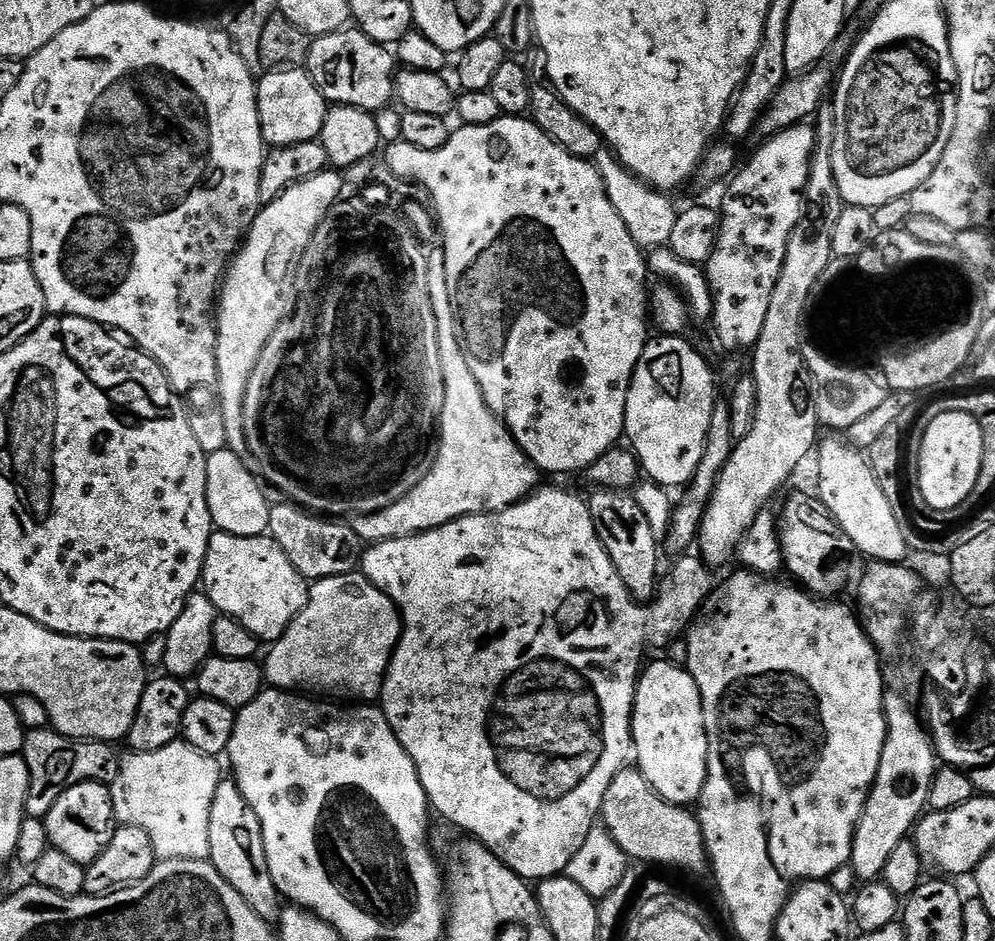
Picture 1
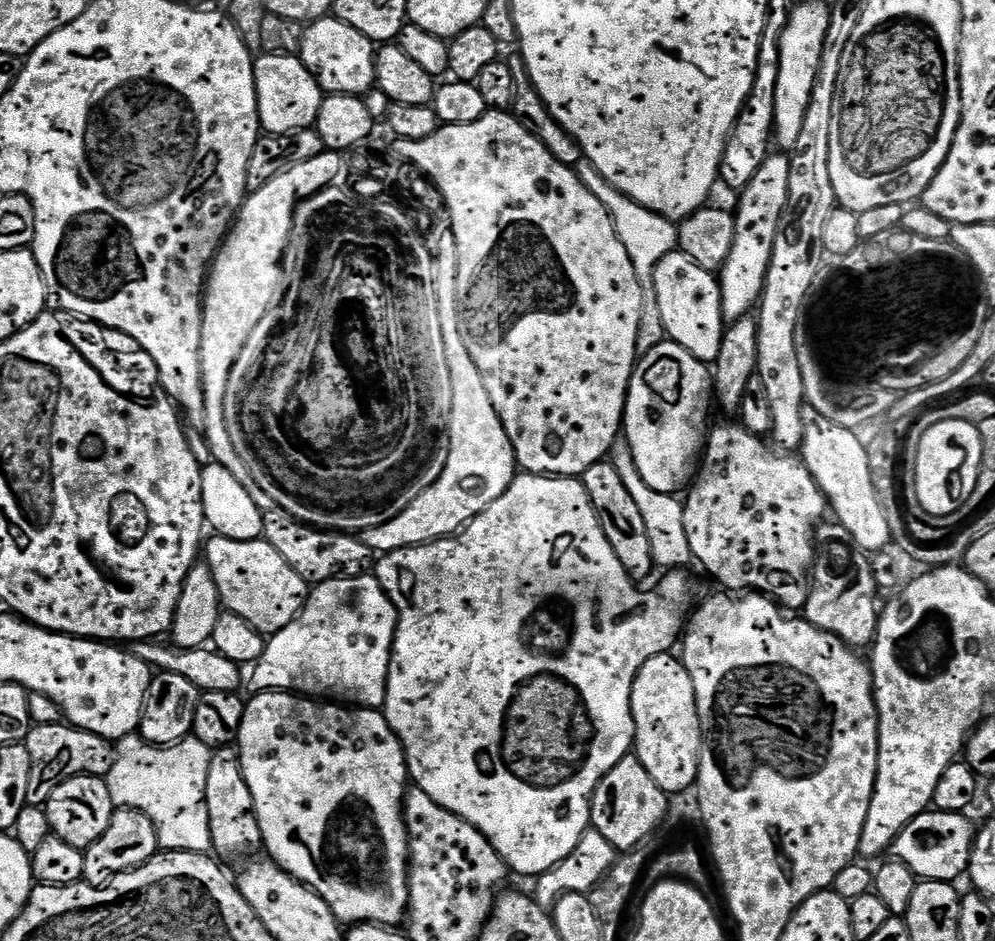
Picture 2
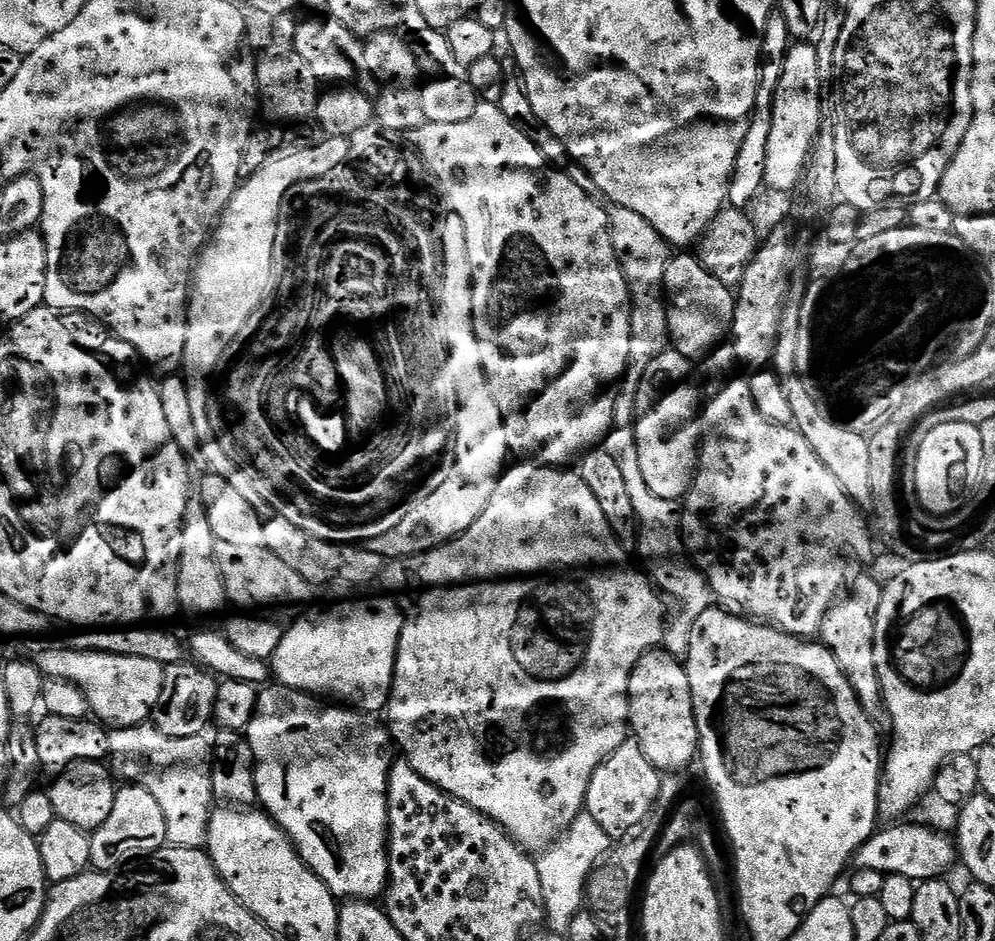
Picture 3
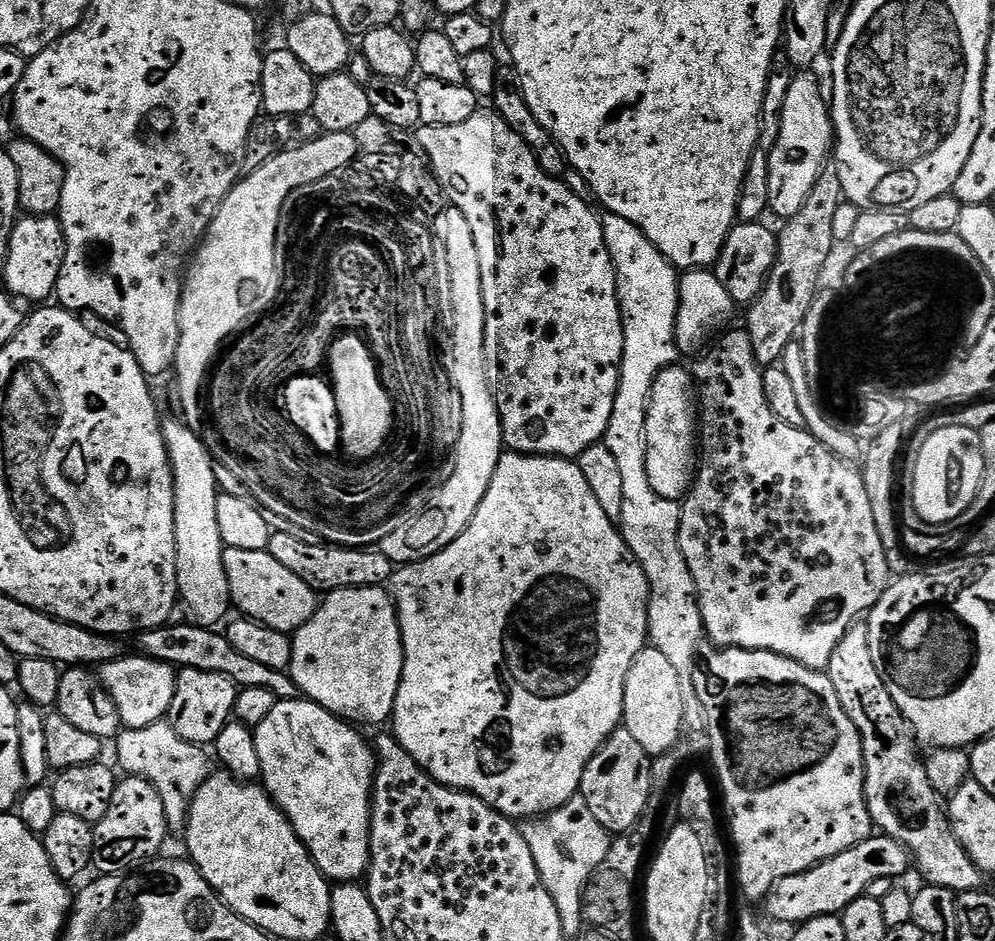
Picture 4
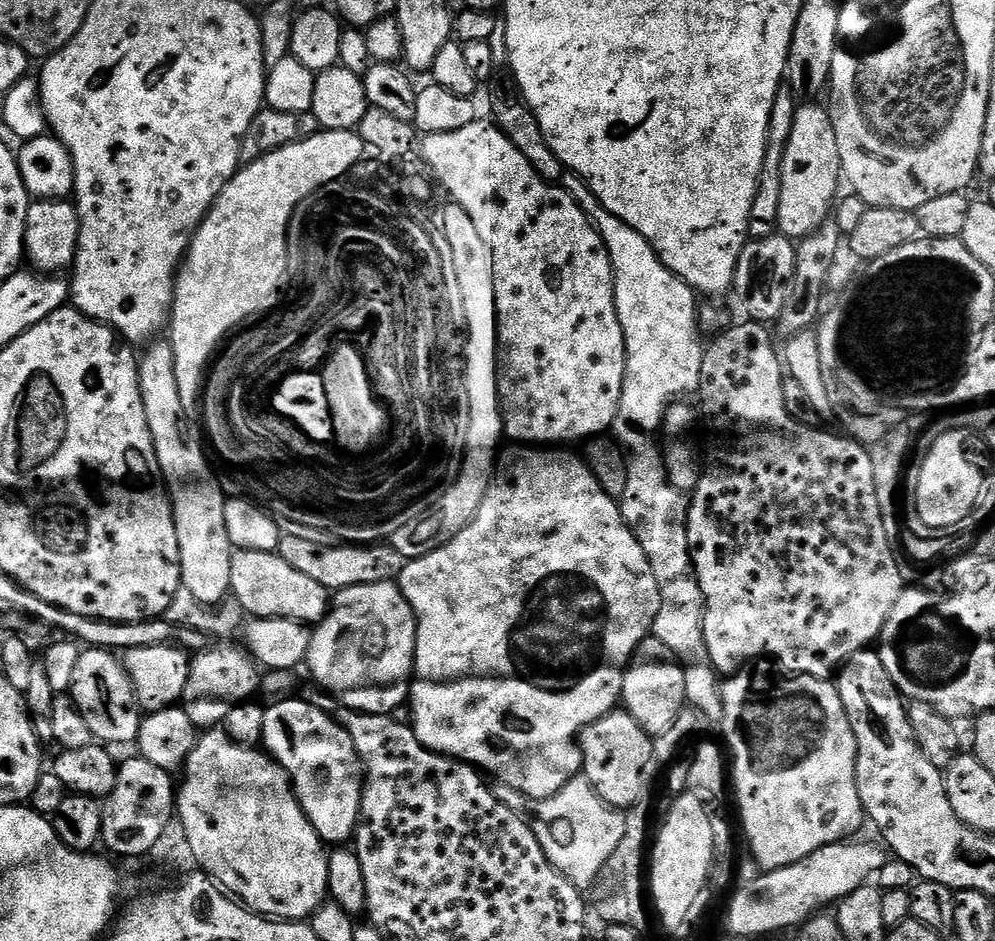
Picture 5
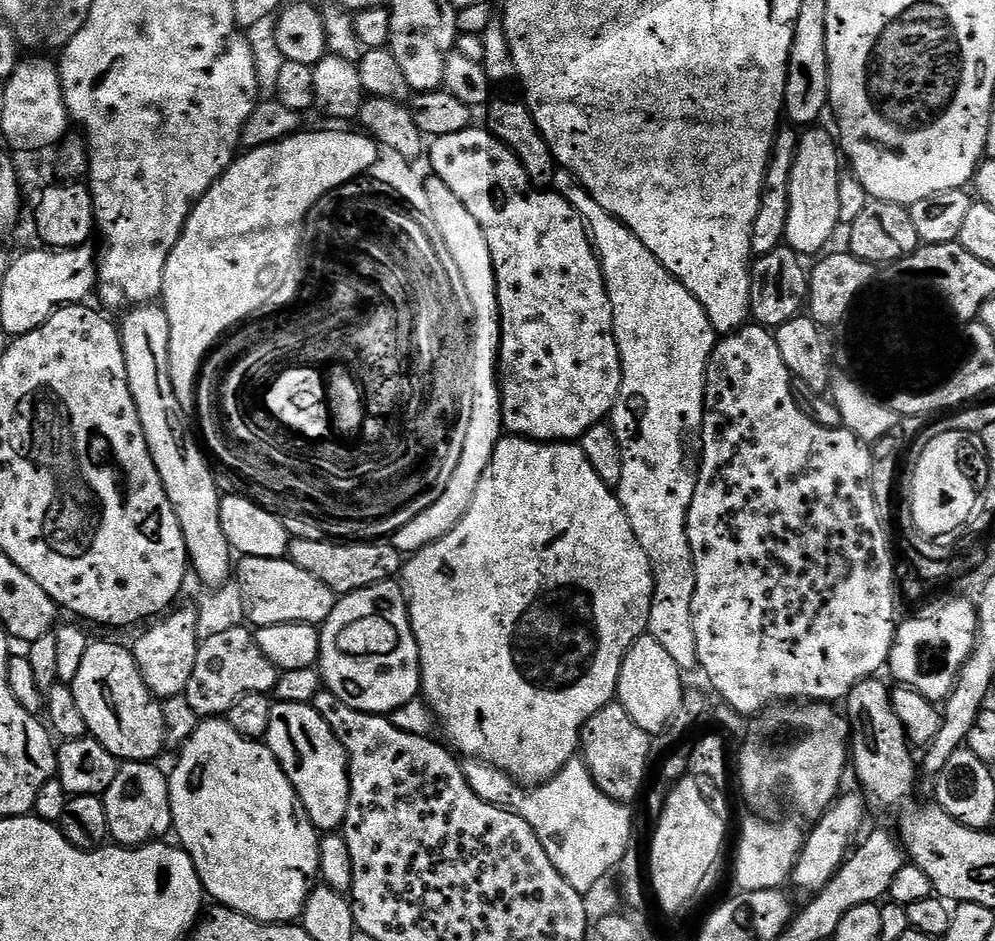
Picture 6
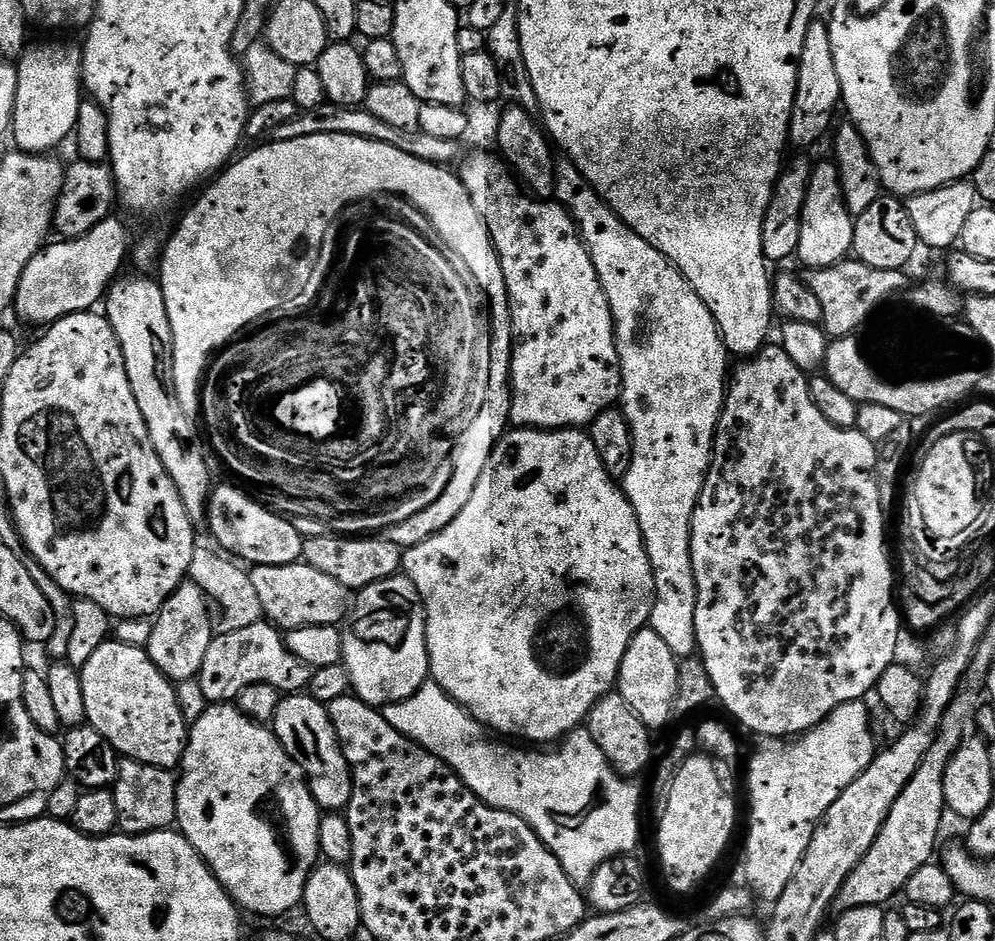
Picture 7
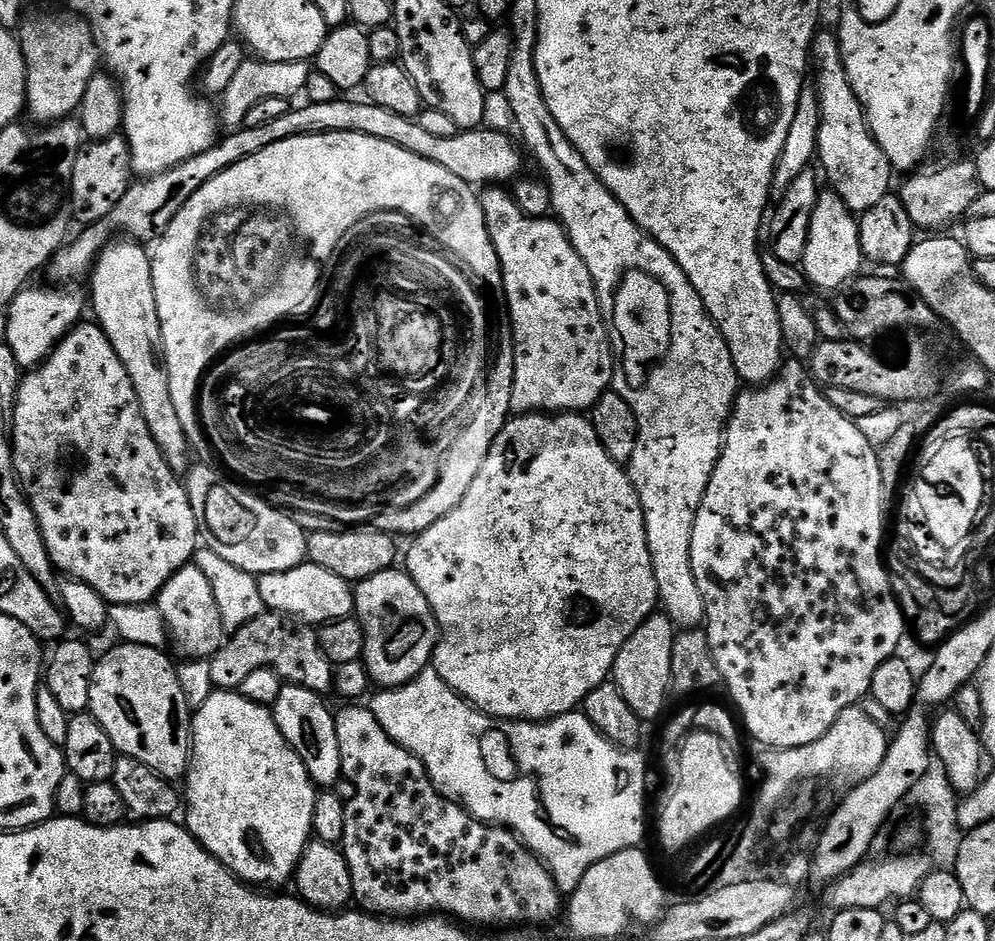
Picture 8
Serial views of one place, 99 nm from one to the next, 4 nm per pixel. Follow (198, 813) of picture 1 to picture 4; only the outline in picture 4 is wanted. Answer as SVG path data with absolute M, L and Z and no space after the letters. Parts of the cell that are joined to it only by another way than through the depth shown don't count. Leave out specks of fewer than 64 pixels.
M166 722L145 728L124 728L115 737L114 743L116 760L125 768L123 771L150 782L150 786L158 790L158 798L162 798L162 810L166 810L169 829L173 833L183 833L194 794L210 775L208 756L204 753L207 751L201 745L186 742L186 738L178 738L178 734Z

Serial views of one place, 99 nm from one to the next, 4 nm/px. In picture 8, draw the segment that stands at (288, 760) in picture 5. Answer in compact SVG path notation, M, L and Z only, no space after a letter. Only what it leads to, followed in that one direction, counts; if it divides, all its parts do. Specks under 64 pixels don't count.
M285 684L278 702L274 706L274 715L278 730L290 742L292 749L302 758L313 784L324 790L332 790L342 780L342 758L338 750L338 730L333 709L324 705L325 697L319 692L311 692L300 684Z

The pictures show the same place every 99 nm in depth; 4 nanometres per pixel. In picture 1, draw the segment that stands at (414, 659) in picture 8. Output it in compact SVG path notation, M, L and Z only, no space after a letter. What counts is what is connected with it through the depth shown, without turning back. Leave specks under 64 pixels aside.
M359 571L347 572L315 581L309 587L308 601L294 622L279 640L271 645L268 661L263 661L262 671L267 683L276 690L299 690L320 698L335 698L340 702L372 702L381 695L388 663L400 641L402 621L396 603L382 590L368 581Z

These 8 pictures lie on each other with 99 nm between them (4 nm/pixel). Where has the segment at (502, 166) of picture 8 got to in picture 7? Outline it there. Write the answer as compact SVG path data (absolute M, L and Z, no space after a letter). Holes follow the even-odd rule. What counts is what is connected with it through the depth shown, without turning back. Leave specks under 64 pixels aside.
M327 102L314 110L300 112L294 118L290 118L290 122L286 122L284 126L278 126L276 130L270 133L270 136L272 140L293 140L294 138L310 138L314 134L350 134L354 138L366 138L374 142L382 142L402 150L414 158L441 166L451 165L451 160L457 159L456 161L459 161L462 156L462 151L460 152L462 144L459 140L433 138L430 134L422 131L403 132L402 130L394 130L394 126L382 122L382 118L374 118L374 114L370 114L362 106L359 108L343 108ZM109 214L105 220L98 222L98 226L94 226L94 230L76 240L60 238L57 241L57 244L45 243L40 252L30 258L30 266L22 270L14 312L28 324L47 326L75 312L93 311L96 303L105 299L113 281L121 275L120 267L127 256L129 259L134 248L131 230L116 214Z

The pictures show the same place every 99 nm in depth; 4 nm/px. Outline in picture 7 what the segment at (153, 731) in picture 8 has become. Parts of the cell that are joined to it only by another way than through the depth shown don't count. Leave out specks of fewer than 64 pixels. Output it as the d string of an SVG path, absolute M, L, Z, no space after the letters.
M109 638L94 650L90 662L79 673L87 723L114 746L117 754L169 770L179 765L190 728L178 706L178 688L154 666L143 647Z

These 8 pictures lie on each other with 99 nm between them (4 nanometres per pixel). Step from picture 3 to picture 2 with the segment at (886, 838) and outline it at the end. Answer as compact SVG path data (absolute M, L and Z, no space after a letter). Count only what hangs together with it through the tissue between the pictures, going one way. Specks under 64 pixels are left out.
M925 810L921 816L914 818L914 822L910 822L910 826L906 826L906 830L902 830L902 834L898 834L894 845L895 859L900 860L906 866L910 866L912 873L920 880L959 881L959 876L963 877L967 873L970 854L972 853L972 844L976 840L978 831L977 825L972 825L967 820L968 818L962 812Z

